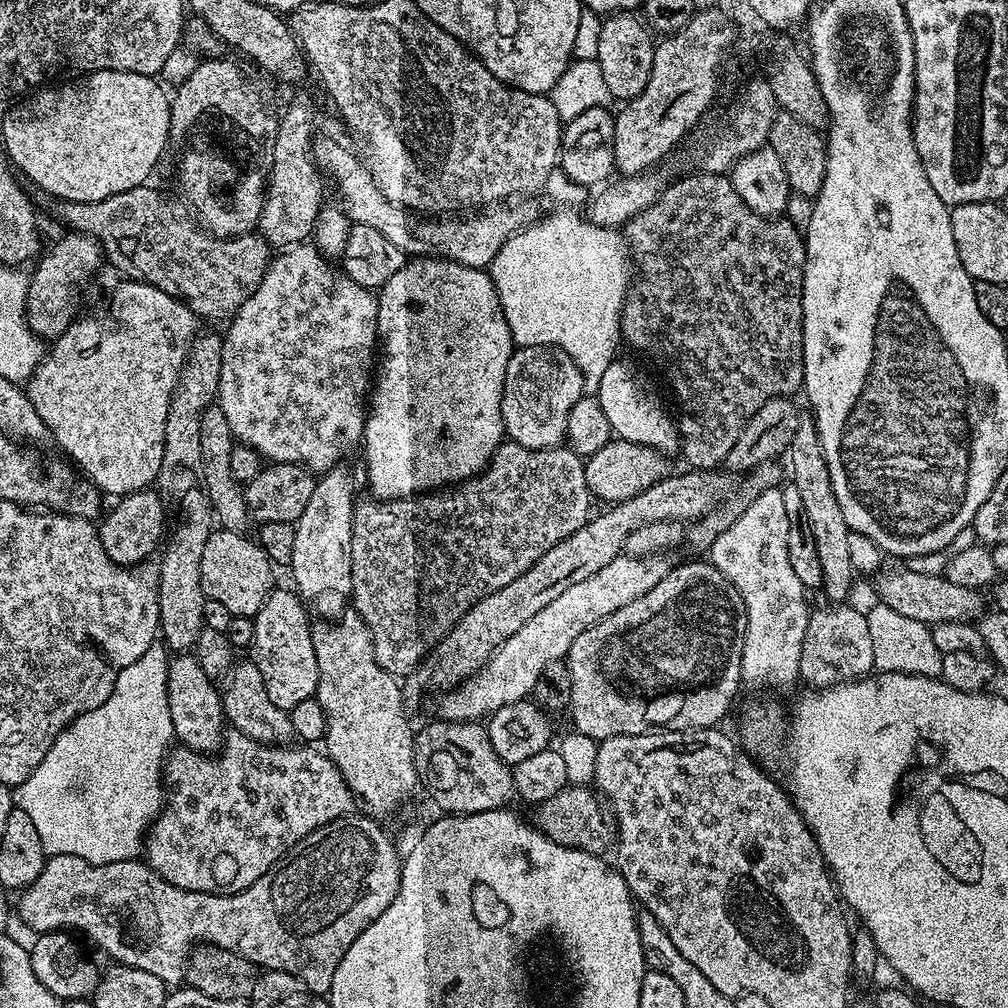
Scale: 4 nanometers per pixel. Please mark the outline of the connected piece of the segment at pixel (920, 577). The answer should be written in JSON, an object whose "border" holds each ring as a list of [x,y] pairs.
{"border":[[[888,572],[877,575],[876,592],[879,603],[896,610],[903,617],[927,624],[941,624],[955,620],[975,621],[985,611],[986,605],[979,591],[950,582],[947,575],[931,576],[928,572]]]}

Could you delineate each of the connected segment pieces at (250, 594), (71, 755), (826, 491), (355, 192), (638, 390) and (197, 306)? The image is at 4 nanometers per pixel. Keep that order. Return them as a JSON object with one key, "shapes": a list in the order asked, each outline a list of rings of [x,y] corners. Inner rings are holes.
{"shapes":[[[[214,530],[206,538],[206,547],[202,550],[202,590],[210,600],[222,602],[232,616],[251,616],[262,610],[266,598],[277,583],[272,560],[262,546],[251,535],[243,532]]],[[[157,642],[146,650],[146,654],[137,656],[135,660],[129,660],[117,671],[114,690],[102,706],[98,706],[89,712],[83,712],[78,718],[74,718],[68,725],[52,739],[50,750],[46,750],[46,758],[38,762],[38,766],[26,778],[14,788],[15,807],[26,810],[26,814],[34,822],[38,829],[38,838],[42,838],[42,850],[45,857],[58,854],[70,854],[74,858],[82,858],[91,864],[109,864],[110,862],[122,862],[134,860],[141,855],[144,838],[153,820],[160,815],[160,809],[164,807],[164,762],[173,747],[172,723],[170,722],[170,702],[166,698],[166,678],[168,677],[168,661],[170,652],[163,643]]],[[[801,415],[798,434],[794,434],[794,442],[790,442],[786,453],[787,460],[792,467],[790,482],[798,486],[798,494],[802,497],[802,506],[806,510],[806,522],[810,522],[810,530],[814,534],[814,546],[818,549],[818,562],[822,566],[820,588],[828,599],[825,601],[847,601],[847,596],[852,592],[852,579],[857,575],[854,566],[850,566],[850,530],[846,526],[846,518],[842,518],[842,506],[838,506],[838,498],[834,498],[834,486],[830,486],[830,470],[826,470],[822,442],[811,415]]],[[[328,136],[321,140],[320,137],[313,139],[312,156],[321,173],[336,183],[340,191],[339,203],[349,221],[352,224],[374,226],[374,230],[380,231],[408,258],[437,256],[439,260],[453,260],[462,266],[487,269],[510,236],[529,224],[535,224],[542,215],[541,209],[536,209],[537,201],[532,198],[521,199],[511,206],[488,206],[471,214],[417,214],[383,196],[361,157],[343,148],[338,141]]],[[[613,359],[612,364],[606,366],[606,374],[602,374],[598,393],[600,405],[610,421],[613,433],[619,439],[638,442],[665,454],[675,453],[680,446],[677,421],[668,417],[663,402],[644,385],[639,370],[620,359]]],[[[35,186],[29,187],[27,194],[37,209],[45,208],[58,223],[65,224],[65,229],[96,239],[104,252],[105,261],[109,265],[112,263],[121,272],[121,277],[158,286],[158,290],[183,302],[201,321],[227,321],[252,297],[254,290],[262,282],[269,264],[272,263],[273,249],[259,234],[214,236],[201,227],[191,207],[183,199],[175,200],[156,188],[148,187],[122,190],[122,194],[110,194],[110,198],[102,198],[98,202],[59,200],[57,196]]]]}

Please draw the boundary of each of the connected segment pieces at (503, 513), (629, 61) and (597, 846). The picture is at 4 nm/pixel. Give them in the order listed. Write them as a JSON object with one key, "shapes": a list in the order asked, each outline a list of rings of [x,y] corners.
{"shapes":[[[[505,442],[498,446],[492,456],[492,461],[484,467],[484,471],[469,480],[462,480],[458,484],[439,490],[433,490],[415,496],[404,496],[401,500],[382,500],[367,498],[355,505],[352,513],[352,594],[350,604],[354,611],[364,619],[370,630],[370,638],[374,642],[374,658],[378,658],[378,666],[386,670],[391,676],[404,678],[404,675],[415,673],[416,669],[428,659],[431,651],[438,641],[460,621],[464,615],[473,608],[478,601],[494,594],[494,590],[502,590],[514,582],[550,546],[558,546],[562,538],[570,538],[570,534],[577,532],[590,518],[593,511],[594,497],[586,486],[586,470],[584,469],[585,457],[574,454],[567,446],[558,448],[527,448],[521,444]]],[[[632,12],[609,15],[601,26],[595,60],[598,66],[602,66],[602,78],[606,81],[606,90],[610,90],[612,97],[620,102],[632,100],[638,94],[642,94],[642,90],[646,90],[646,82],[650,82],[654,62],[653,33],[647,23]]],[[[567,783],[557,788],[552,796],[545,796],[541,804],[535,805],[531,823],[546,838],[558,842],[564,848],[577,848],[595,856],[607,853],[607,848],[617,843],[616,817],[609,805],[591,787]]]]}

